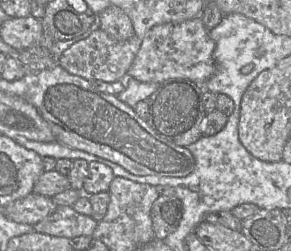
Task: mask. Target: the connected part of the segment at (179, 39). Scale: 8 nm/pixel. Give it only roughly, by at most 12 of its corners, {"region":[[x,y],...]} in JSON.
{"region":[[201,16],[156,25],[127,77],[204,84],[215,42]]}

